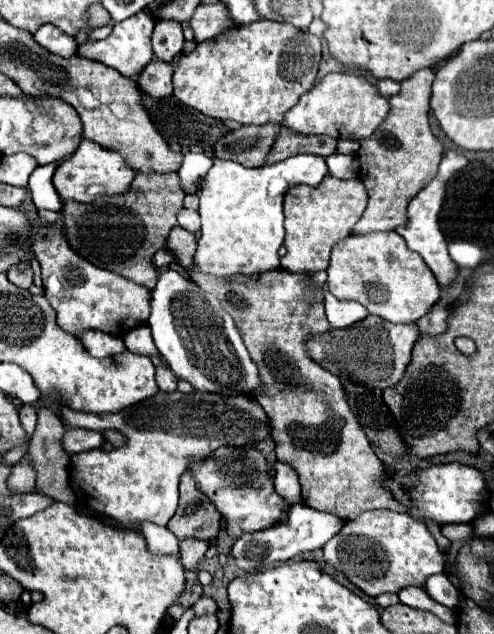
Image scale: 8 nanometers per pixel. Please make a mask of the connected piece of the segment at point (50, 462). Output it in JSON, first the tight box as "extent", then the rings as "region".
{"extent":[29,407,75,505],"region":[[[41,407],[37,411],[37,415],[39,415],[37,429],[35,429],[35,433],[31,435],[31,441],[29,441],[29,459],[31,459],[31,463],[35,463],[35,471],[39,475],[39,493],[49,495],[55,501],[65,501],[65,503],[73,505],[75,495],[69,487],[69,471],[67,471],[69,455],[61,447],[61,437],[63,437],[65,425],[61,423],[61,419],[49,407]]]}

